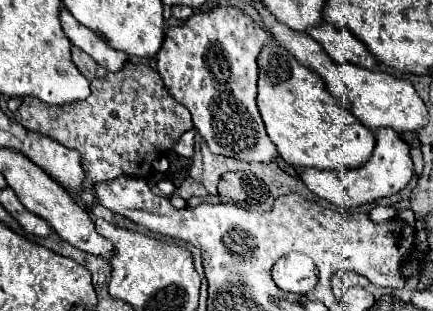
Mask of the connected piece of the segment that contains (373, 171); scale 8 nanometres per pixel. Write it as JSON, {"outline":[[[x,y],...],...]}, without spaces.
{"outline":[[[381,128],[377,130],[377,146],[373,150],[373,156],[359,168],[351,170],[319,170],[319,168],[305,168],[301,172],[303,182],[311,192],[315,192],[319,198],[331,200],[337,206],[363,206],[371,204],[379,198],[391,196],[401,192],[409,180],[413,178],[413,160],[409,154],[411,146],[391,128]]]}

